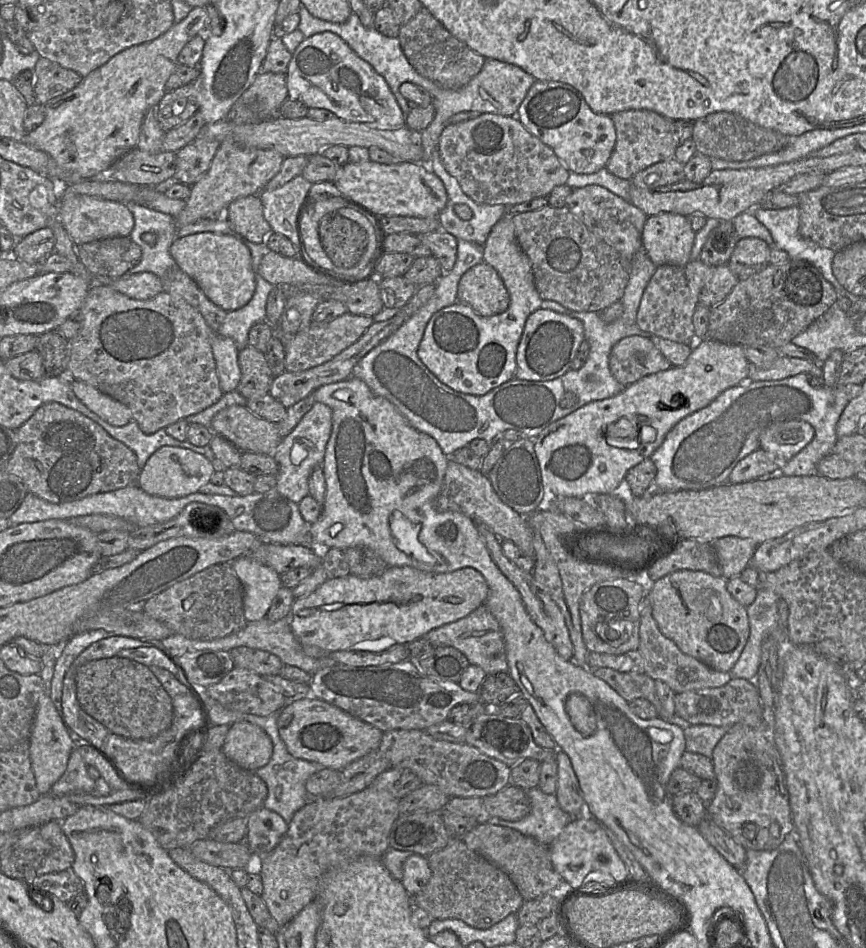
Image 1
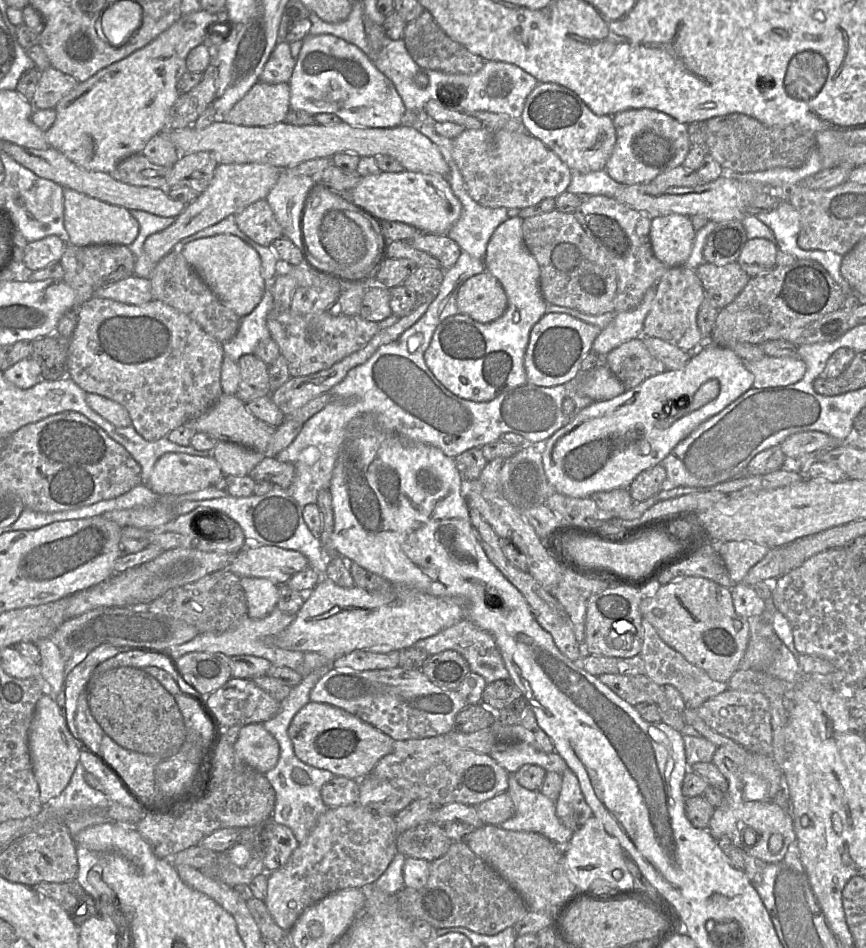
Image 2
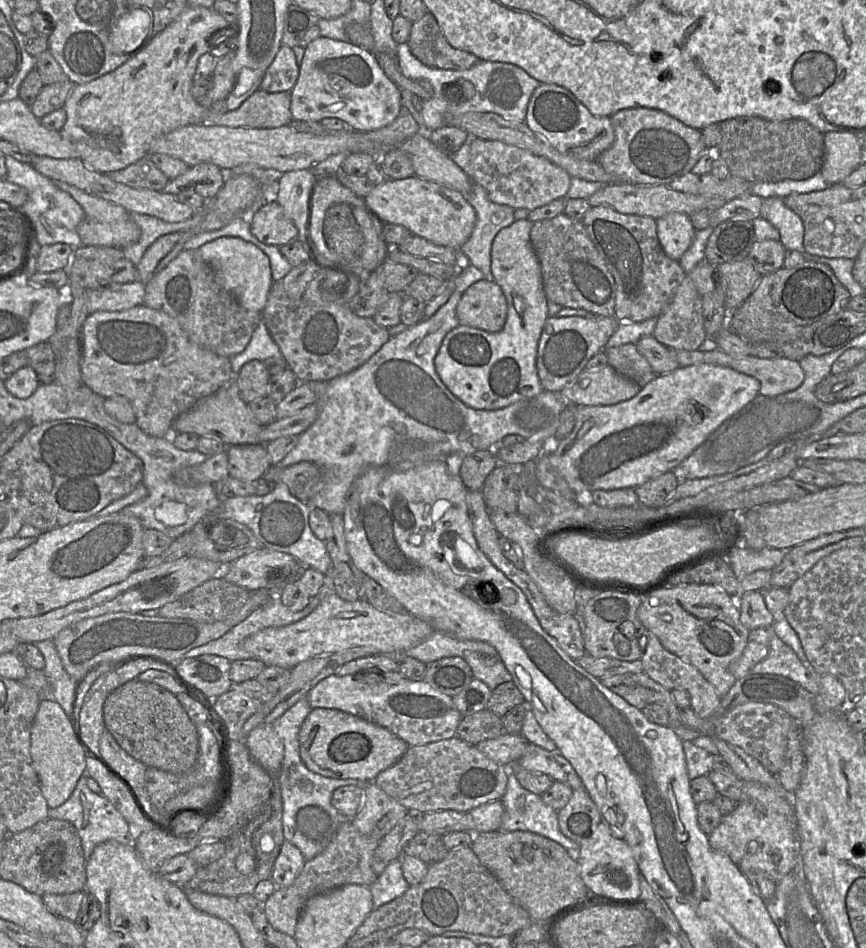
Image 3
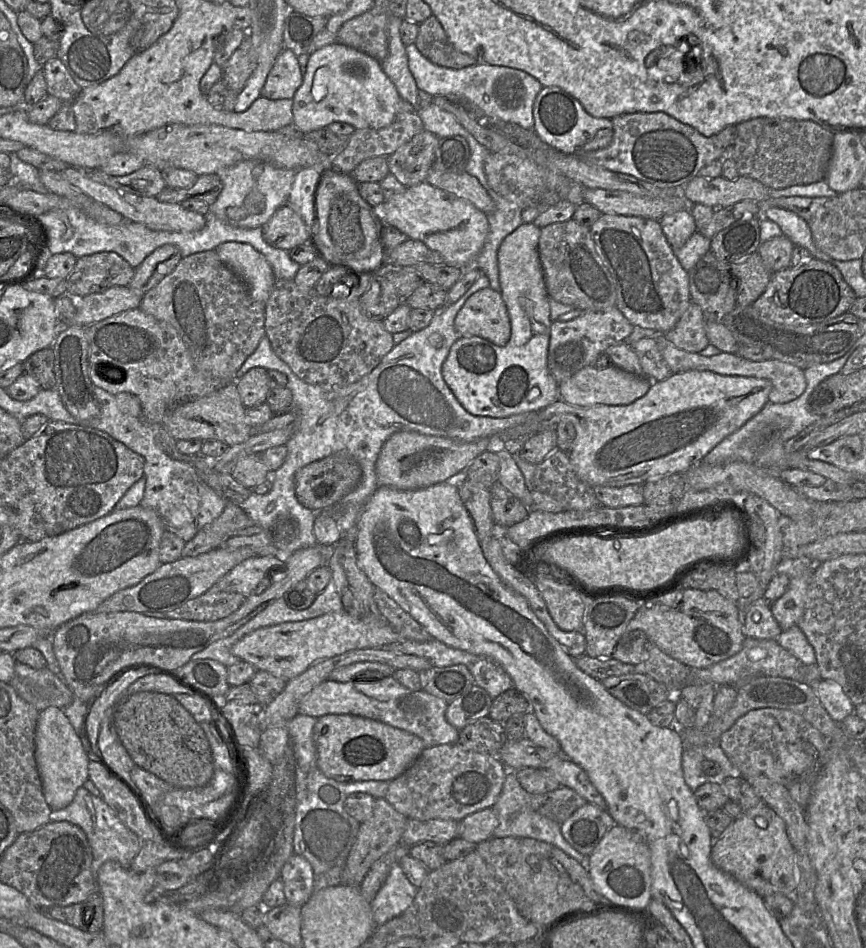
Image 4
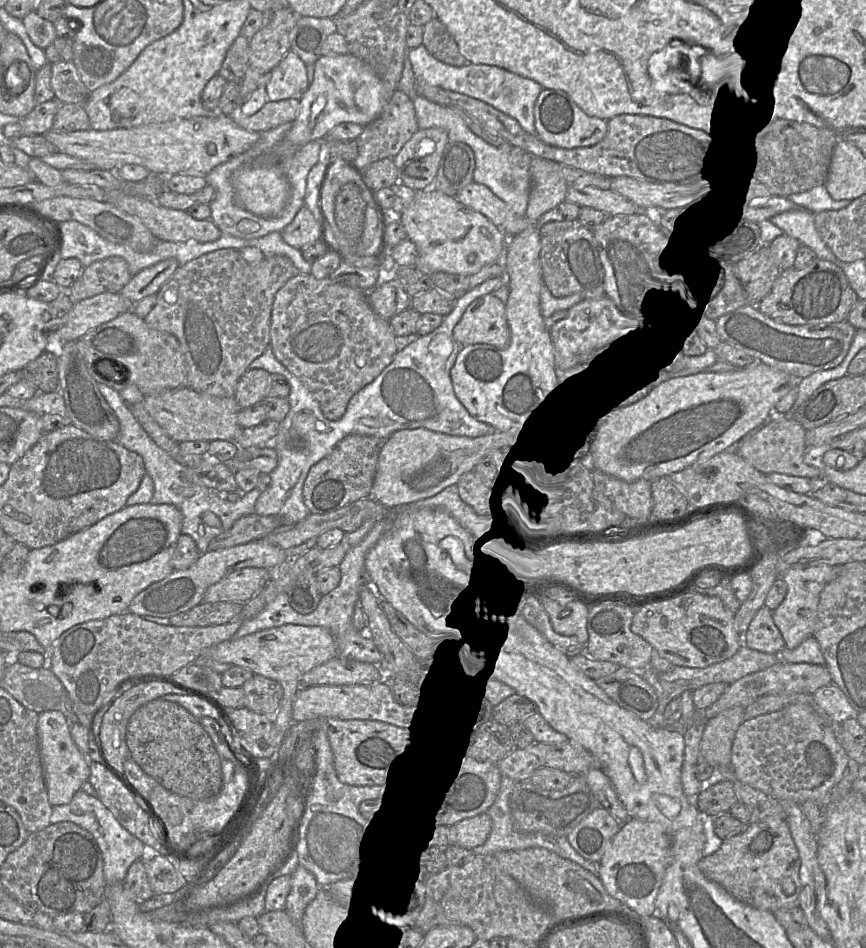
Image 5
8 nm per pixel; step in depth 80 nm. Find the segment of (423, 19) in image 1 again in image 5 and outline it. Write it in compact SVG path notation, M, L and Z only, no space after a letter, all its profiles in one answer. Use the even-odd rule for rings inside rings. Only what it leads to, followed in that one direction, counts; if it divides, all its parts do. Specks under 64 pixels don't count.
M437 17L425 24L423 30L422 45L436 59L457 67L470 64L461 53L455 39Z

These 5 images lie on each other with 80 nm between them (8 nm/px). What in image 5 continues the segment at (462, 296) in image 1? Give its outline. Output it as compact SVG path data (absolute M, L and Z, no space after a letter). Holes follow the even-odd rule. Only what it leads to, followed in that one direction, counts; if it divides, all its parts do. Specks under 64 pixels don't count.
M493 293L475 299L455 326L453 337L462 347L487 344L506 348L510 341L506 304Z

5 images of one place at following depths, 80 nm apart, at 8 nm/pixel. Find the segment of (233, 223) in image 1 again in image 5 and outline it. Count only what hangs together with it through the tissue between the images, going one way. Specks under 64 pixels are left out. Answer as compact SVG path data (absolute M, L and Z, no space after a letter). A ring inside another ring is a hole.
M302 207L295 218L281 232L283 240L292 247L304 247L324 239L323 222L315 219L307 207Z

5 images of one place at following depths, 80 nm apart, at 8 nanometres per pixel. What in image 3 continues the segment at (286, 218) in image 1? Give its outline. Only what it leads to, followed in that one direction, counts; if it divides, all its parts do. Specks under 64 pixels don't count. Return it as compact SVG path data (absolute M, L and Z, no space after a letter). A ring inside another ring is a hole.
M311 169L295 170L278 174L279 188L276 202L283 207L286 215L296 226L298 230L297 240L299 240L304 247L305 242L307 243L306 224L310 212L310 196L317 179Z

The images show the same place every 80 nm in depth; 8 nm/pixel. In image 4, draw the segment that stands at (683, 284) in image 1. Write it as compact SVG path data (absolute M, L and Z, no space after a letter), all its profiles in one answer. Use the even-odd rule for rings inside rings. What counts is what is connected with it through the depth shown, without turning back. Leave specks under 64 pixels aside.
M691 301L673 329L664 334L676 347L691 353L700 353L709 344L705 318L700 306Z

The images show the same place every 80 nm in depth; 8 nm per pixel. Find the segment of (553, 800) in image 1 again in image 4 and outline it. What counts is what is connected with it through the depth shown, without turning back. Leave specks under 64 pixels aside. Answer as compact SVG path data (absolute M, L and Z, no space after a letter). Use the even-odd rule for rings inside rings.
M508 769L505 776L502 791L492 806L497 818L498 826L493 831L493 837L523 837L533 838L536 840L547 842L564 851L570 857L574 858L586 870L589 867L589 858L574 849L563 837L560 824L551 820L531 808L531 794L527 792L519 783L514 771Z

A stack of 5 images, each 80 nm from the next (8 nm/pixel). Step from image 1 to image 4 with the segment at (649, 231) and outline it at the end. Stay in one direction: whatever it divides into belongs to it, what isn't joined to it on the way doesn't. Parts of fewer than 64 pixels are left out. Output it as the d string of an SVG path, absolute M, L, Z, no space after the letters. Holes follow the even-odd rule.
M689 209L663 216L659 221L670 246L679 249L698 230Z

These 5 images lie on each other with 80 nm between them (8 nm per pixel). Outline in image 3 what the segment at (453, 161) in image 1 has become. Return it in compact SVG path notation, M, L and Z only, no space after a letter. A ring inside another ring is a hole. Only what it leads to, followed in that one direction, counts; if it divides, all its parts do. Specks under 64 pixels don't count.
M474 138L469 144L473 184L478 184L497 204L533 210L566 198L571 176L549 160L500 141Z

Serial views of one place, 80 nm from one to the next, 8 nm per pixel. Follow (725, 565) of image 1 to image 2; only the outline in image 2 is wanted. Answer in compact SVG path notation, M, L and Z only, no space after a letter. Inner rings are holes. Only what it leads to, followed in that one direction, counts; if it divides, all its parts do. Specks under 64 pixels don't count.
M727 541L717 545L717 552L734 583L742 582L749 569L759 562L769 549L751 541Z

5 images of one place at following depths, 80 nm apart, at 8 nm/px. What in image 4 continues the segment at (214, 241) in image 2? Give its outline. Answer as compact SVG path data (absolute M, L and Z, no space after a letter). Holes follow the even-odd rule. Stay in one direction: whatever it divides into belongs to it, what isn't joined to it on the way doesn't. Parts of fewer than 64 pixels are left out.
M241 242L222 243L215 251L221 261L244 281L255 301L268 301L276 278L262 253Z

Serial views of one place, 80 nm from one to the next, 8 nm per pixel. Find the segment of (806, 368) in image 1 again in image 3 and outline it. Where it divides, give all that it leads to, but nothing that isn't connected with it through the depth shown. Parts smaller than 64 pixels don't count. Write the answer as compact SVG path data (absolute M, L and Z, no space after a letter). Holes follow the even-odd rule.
M720 349L709 352L703 352L700 350L679 350L675 351L675 354L680 367L707 363L716 366L728 367L740 373L754 377L760 382L760 394L764 396L777 396L793 391L800 387L804 381L804 371L801 364L798 361L785 357L776 359L758 358L751 355L736 357L727 354Z

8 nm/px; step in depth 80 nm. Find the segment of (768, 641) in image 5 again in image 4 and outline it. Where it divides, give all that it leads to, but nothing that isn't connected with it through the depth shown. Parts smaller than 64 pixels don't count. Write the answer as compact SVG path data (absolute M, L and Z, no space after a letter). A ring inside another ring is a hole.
M764 597L753 601L746 607L742 626L745 637L755 639L777 640L782 631Z

